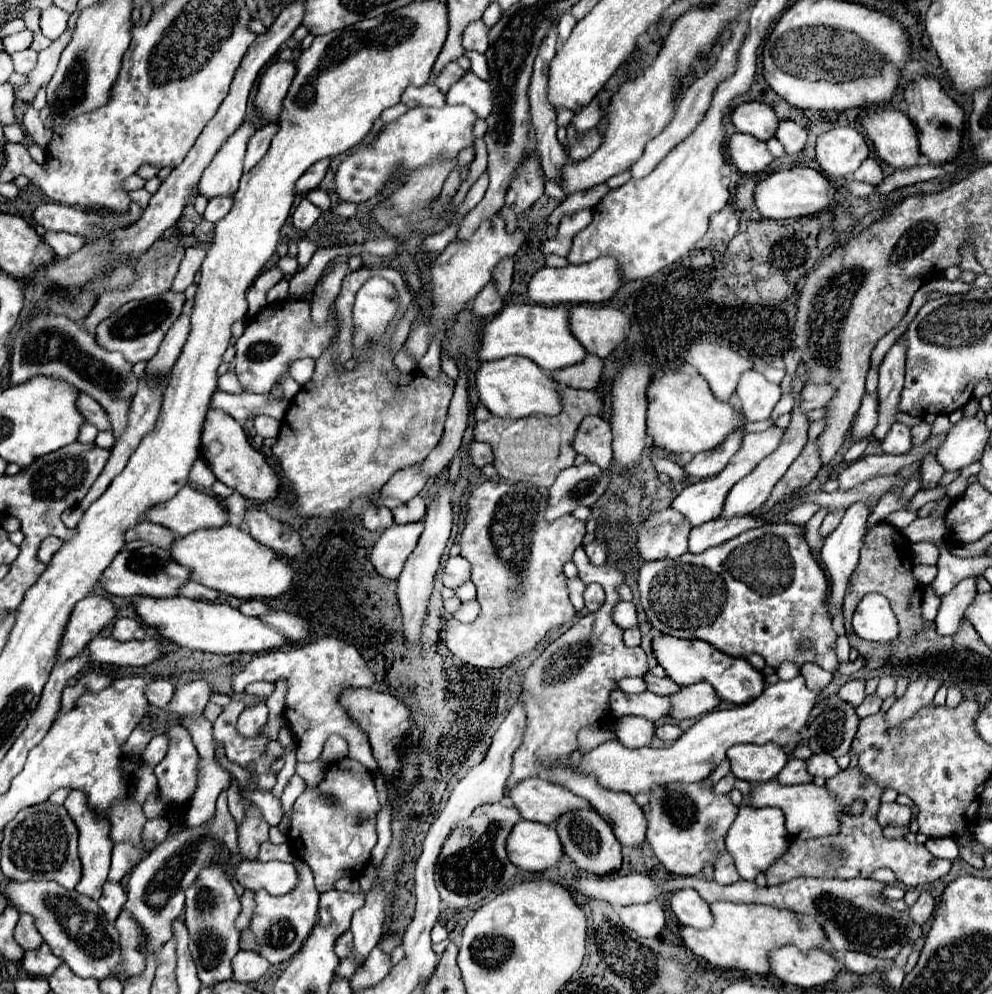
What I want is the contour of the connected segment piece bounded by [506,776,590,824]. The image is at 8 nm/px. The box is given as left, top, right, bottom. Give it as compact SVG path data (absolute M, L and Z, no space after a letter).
M540 776L514 784L506 796L518 808L524 820L534 820L542 824L556 822L556 818L566 810L590 806L584 798Z

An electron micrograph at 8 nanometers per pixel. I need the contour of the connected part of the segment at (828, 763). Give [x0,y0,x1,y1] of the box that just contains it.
[806,754,840,778]

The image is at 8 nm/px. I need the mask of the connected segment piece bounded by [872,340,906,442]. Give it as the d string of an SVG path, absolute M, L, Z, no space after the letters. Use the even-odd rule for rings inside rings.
M898 340L888 354L884 356L884 362L878 370L880 382L878 382L878 424L872 432L872 436L882 442L886 434L890 432L890 426L896 422L896 414L900 412L900 392L904 386L904 362L906 362L906 350L904 344Z

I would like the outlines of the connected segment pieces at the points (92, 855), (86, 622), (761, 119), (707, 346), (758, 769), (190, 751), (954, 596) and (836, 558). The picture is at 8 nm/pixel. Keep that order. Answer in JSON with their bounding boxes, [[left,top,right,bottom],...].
[[64,790,112,900],[56,596,114,662],[730,102,780,140],[686,342,752,402],[726,744,788,782],[154,726,198,806],[934,578,976,636],[820,506,872,616]]

